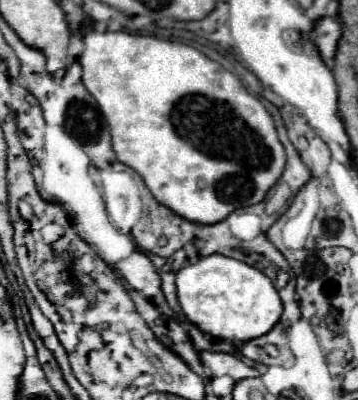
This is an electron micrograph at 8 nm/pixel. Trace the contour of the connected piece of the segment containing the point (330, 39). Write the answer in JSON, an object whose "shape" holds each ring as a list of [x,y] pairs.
{"shape":[[[323,17],[313,27],[313,43],[323,59],[333,59],[337,41],[341,37],[341,23],[331,17]]]}

